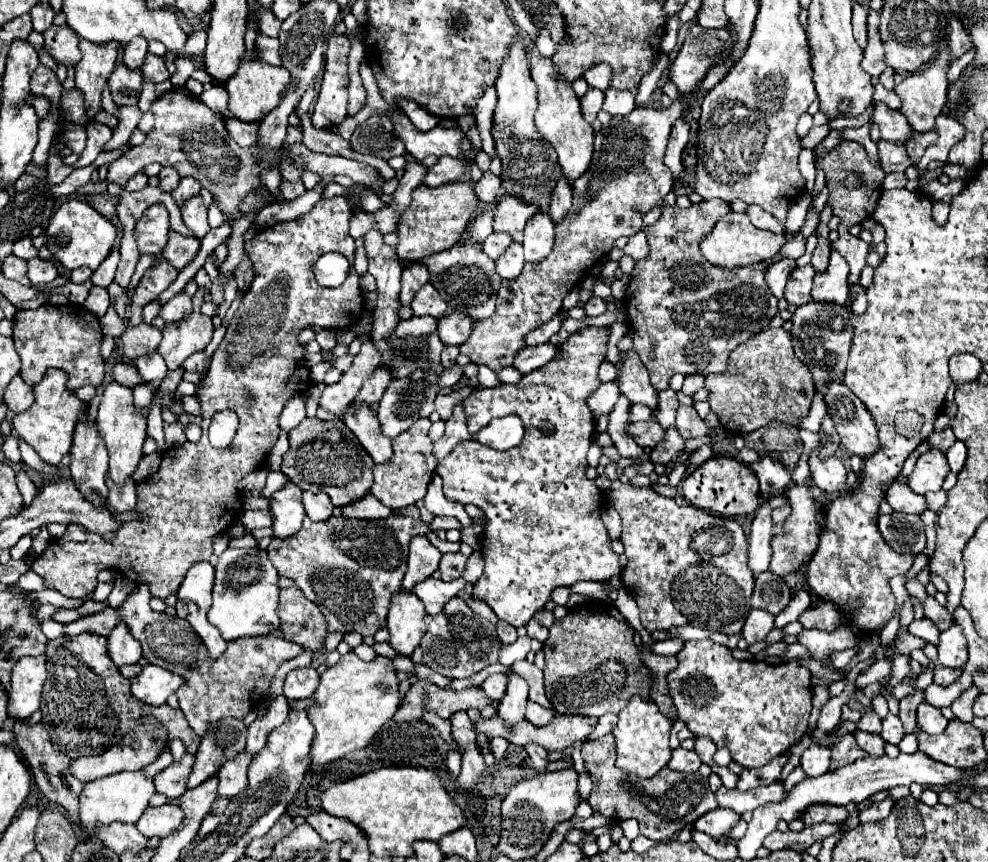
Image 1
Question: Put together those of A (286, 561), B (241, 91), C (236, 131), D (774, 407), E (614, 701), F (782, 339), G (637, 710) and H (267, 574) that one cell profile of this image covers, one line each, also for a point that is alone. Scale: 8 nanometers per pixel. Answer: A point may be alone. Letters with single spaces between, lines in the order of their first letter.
A
B
C
D F
E
G
H

